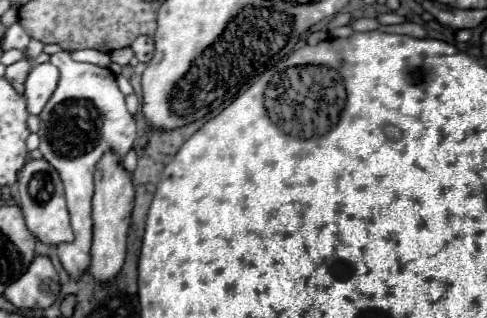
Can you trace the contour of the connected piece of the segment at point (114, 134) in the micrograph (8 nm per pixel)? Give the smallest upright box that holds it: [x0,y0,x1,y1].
[38,52,136,280]

